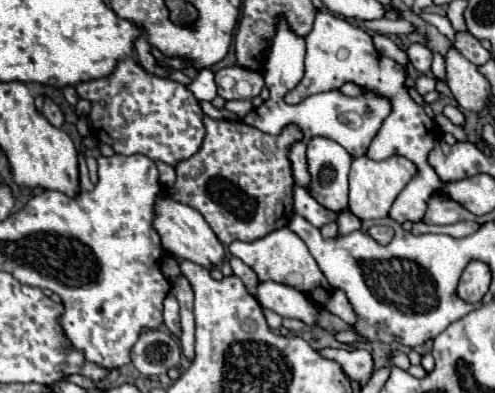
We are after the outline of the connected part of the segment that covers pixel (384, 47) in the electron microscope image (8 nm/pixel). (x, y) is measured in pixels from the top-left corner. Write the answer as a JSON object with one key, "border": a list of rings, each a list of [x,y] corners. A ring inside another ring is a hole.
{"border":[[[374,34],[372,36],[372,40],[377,51],[379,51],[380,54],[387,56],[395,60],[398,64],[402,65],[402,67],[404,67],[406,71],[406,76],[408,76],[408,72],[407,72],[408,57],[406,52],[402,51],[391,39],[389,39],[385,35]]]}

